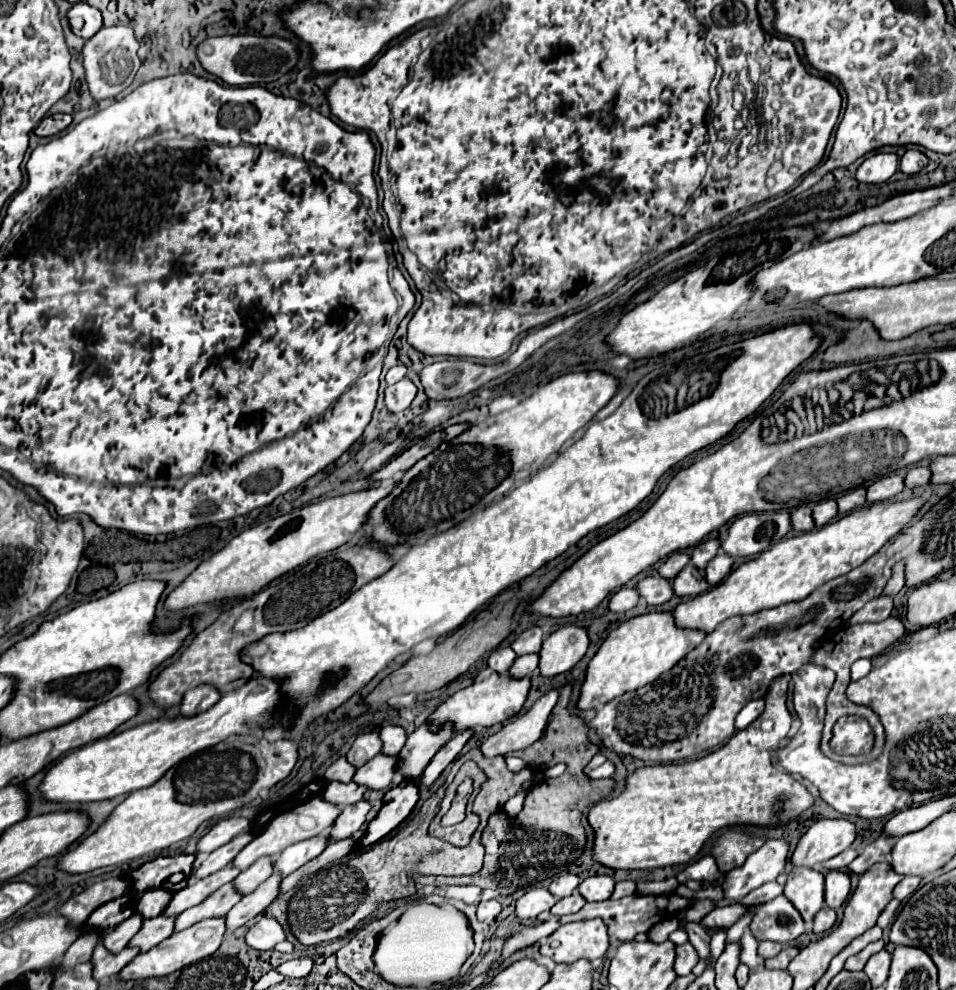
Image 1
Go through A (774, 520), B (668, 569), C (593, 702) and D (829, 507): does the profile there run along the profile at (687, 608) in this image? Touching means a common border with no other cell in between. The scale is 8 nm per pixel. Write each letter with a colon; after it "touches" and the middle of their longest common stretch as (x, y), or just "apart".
A: touches (768, 548)
B: apart
C: touches (686, 627)
D: touches (828, 522)

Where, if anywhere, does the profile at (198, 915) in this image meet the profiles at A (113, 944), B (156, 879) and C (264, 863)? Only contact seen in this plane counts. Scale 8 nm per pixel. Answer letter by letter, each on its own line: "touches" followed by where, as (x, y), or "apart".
A: apart
B: apart
C: touches (236, 889)

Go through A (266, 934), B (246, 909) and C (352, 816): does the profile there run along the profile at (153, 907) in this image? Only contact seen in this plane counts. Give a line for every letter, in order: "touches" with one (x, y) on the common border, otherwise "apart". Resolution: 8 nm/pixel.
A: apart
B: apart
C: apart

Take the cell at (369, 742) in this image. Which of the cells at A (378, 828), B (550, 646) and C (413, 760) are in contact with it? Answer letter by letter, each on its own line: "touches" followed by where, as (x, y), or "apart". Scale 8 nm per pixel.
A: apart
B: apart
C: apart

